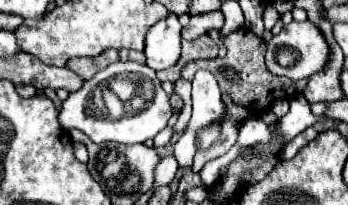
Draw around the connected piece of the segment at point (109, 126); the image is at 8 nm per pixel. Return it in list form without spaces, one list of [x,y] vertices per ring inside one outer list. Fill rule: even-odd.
[[[115,62],[109,64],[105,70],[97,72],[93,78],[84,82],[83,88],[70,93],[68,98],[62,103],[62,110],[58,120],[61,128],[71,130],[77,128],[85,132],[91,142],[103,144],[103,142],[117,142],[117,144],[139,144],[149,138],[155,138],[157,132],[161,132],[171,118],[171,104],[169,96],[163,92],[161,82],[155,76],[155,70],[151,70],[147,64],[137,64],[137,62]],[[137,76],[147,78],[153,82],[153,98],[143,104],[135,104],[131,100],[121,100],[113,90],[111,82],[119,78],[129,78],[135,80]]]

